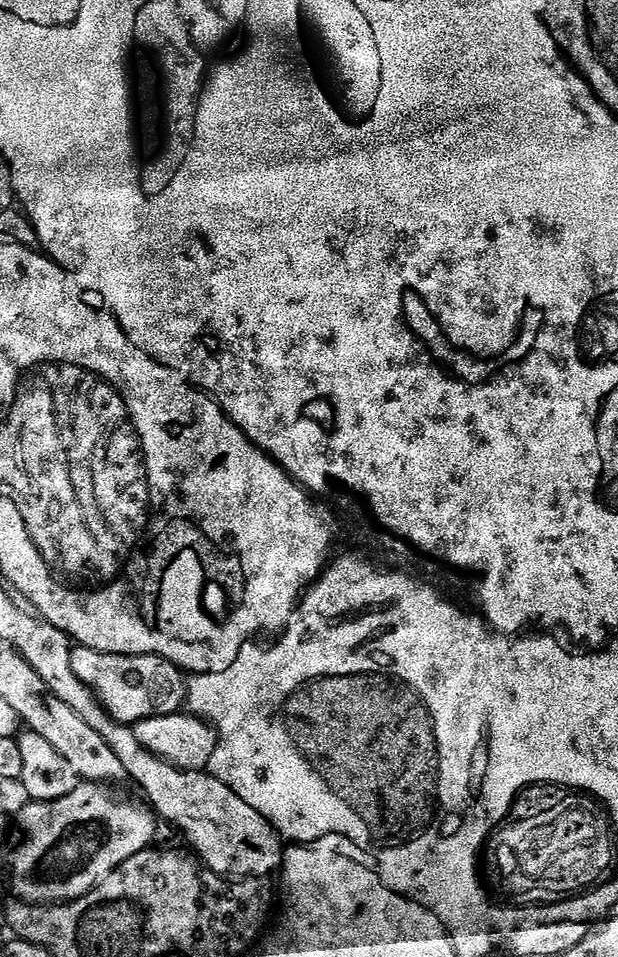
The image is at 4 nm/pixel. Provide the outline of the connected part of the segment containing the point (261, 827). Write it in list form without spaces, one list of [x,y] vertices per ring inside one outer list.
[[[48,680],[46,686],[66,706],[73,708],[118,754],[127,779],[132,779],[144,791],[144,796],[156,807],[155,815],[169,820],[188,839],[187,847],[201,864],[225,878],[265,878],[277,871],[282,863],[281,837],[254,810],[246,806],[230,786],[207,771],[181,771],[142,747],[122,723],[117,723],[100,706],[91,689],[80,680]]]

